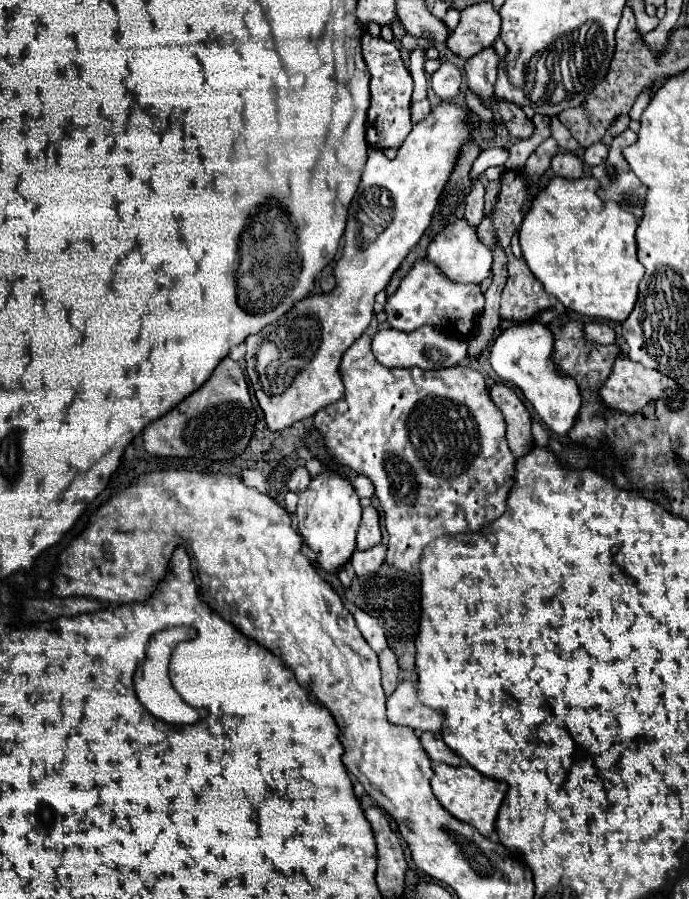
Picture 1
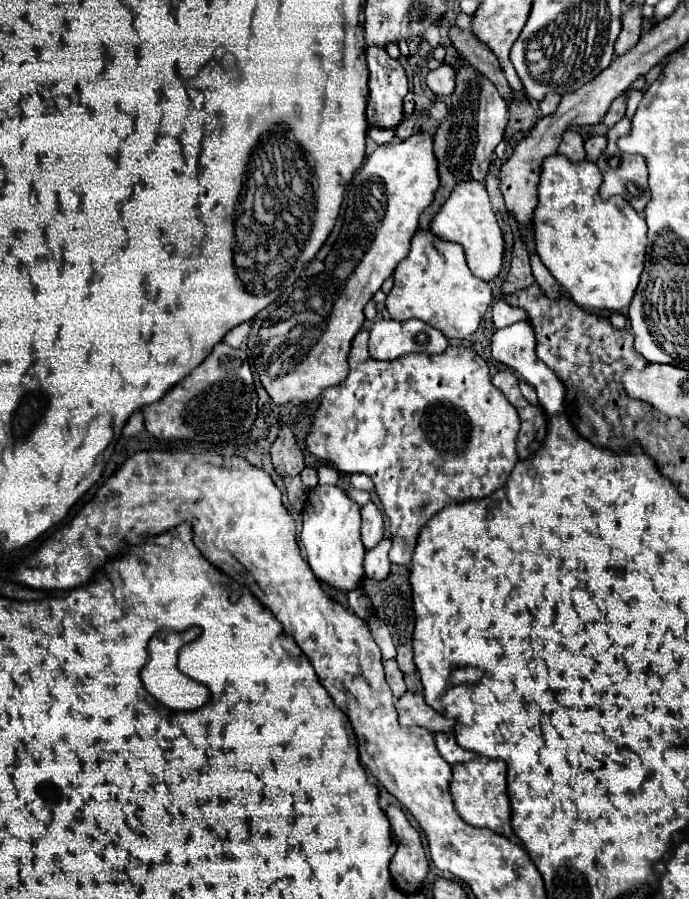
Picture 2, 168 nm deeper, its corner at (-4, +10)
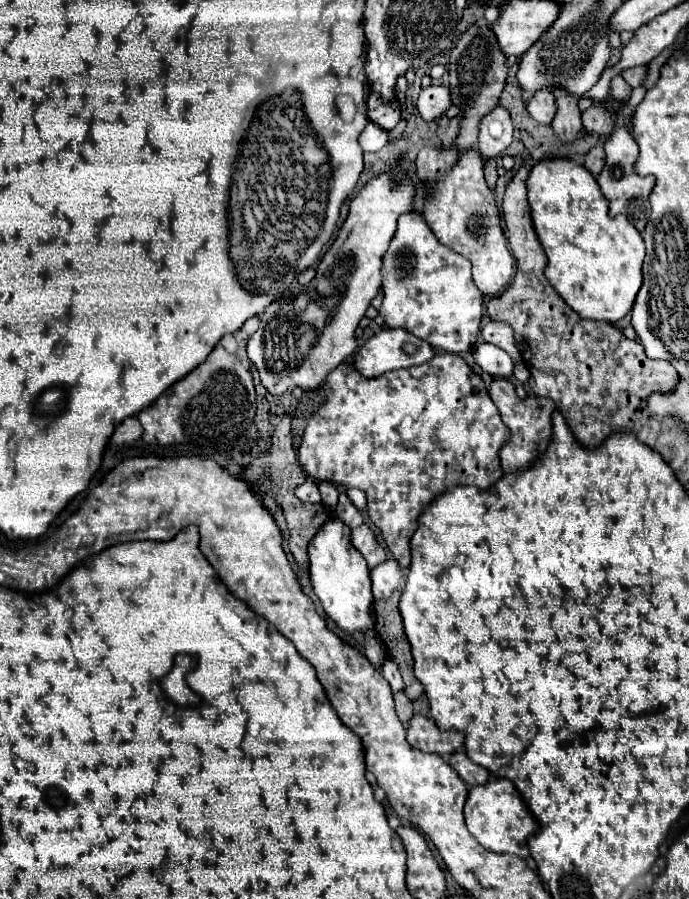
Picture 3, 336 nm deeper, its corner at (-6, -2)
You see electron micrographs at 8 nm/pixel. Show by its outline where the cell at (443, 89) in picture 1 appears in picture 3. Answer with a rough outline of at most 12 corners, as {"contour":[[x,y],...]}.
{"contour":[[447,87],[421,89],[417,111],[433,121],[451,107]]}

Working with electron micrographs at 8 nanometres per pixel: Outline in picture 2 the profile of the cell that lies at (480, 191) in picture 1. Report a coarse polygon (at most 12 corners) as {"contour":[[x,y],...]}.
{"contour":[[479,79],[479,125],[471,175],[485,181],[503,139],[509,107],[495,85]]}

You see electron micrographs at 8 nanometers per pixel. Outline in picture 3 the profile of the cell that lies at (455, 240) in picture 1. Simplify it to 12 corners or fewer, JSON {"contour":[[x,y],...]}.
{"contour":[[425,147],[423,211],[473,263],[483,295],[513,275],[495,195],[475,149]]}

